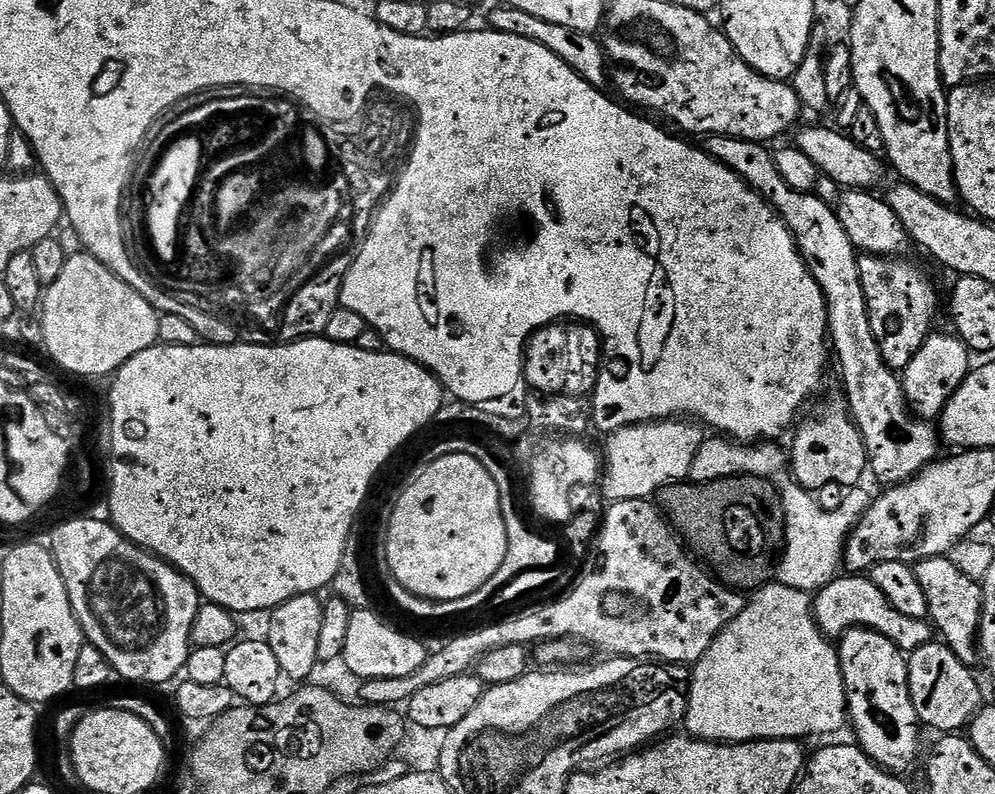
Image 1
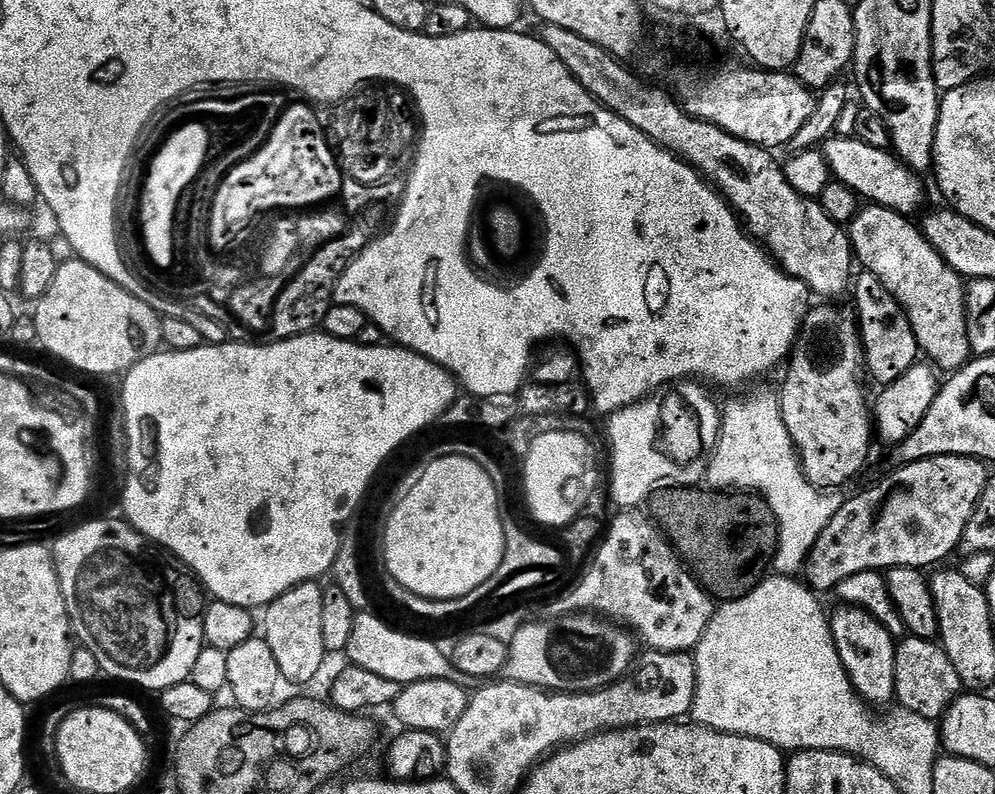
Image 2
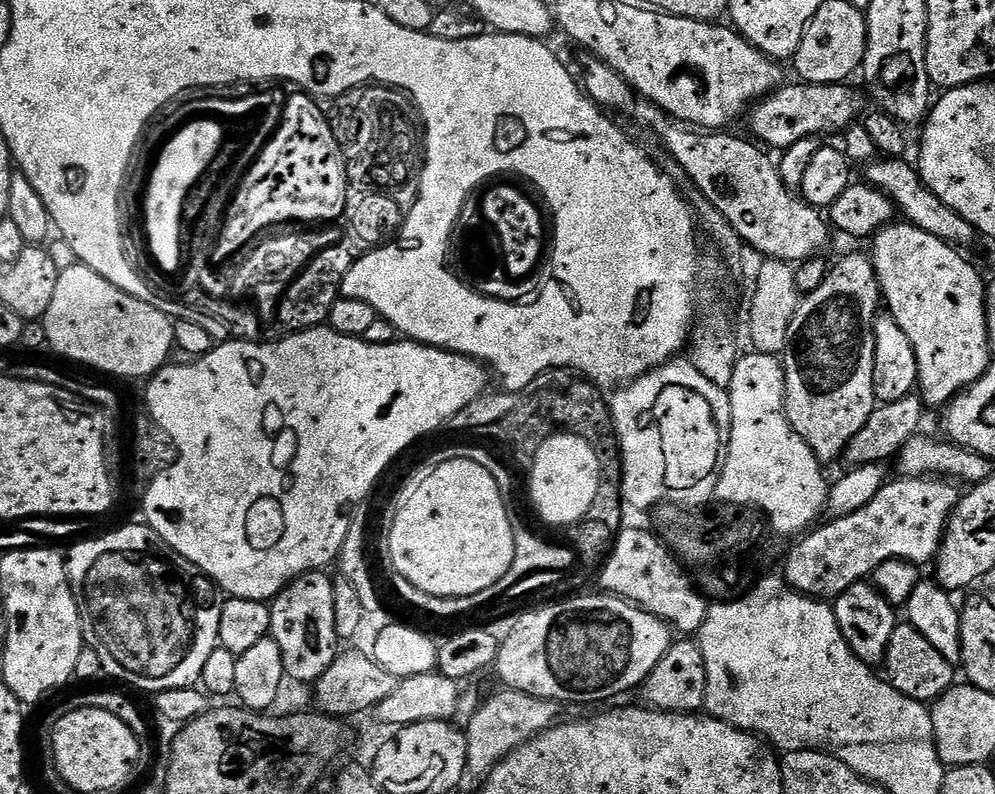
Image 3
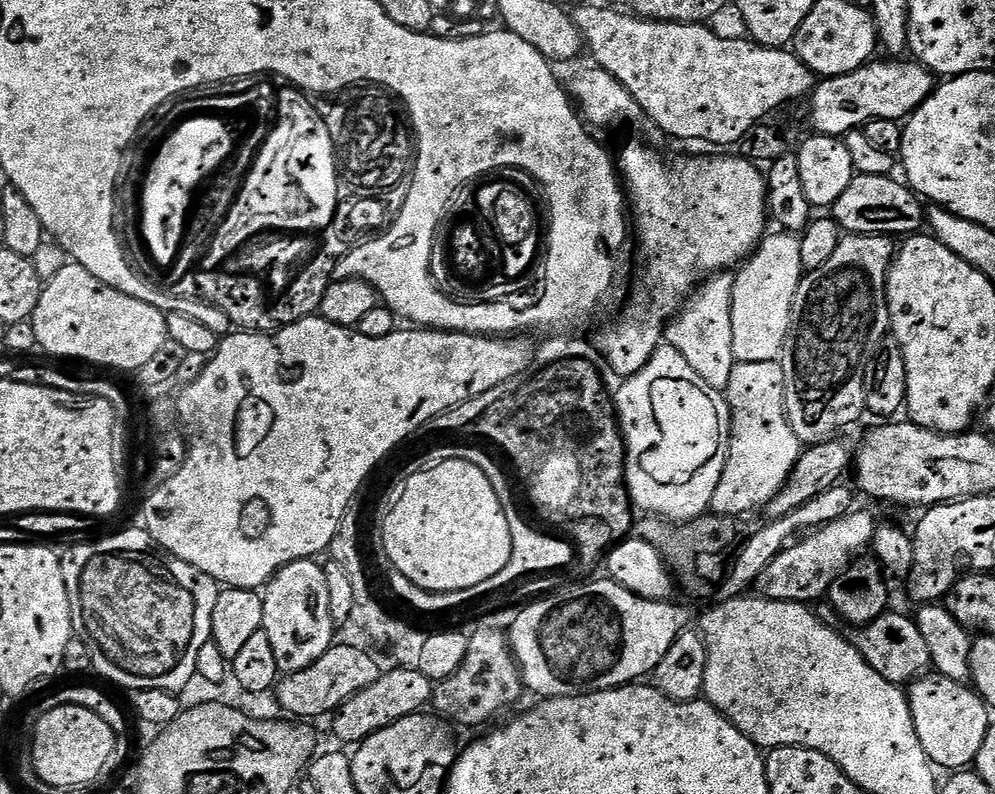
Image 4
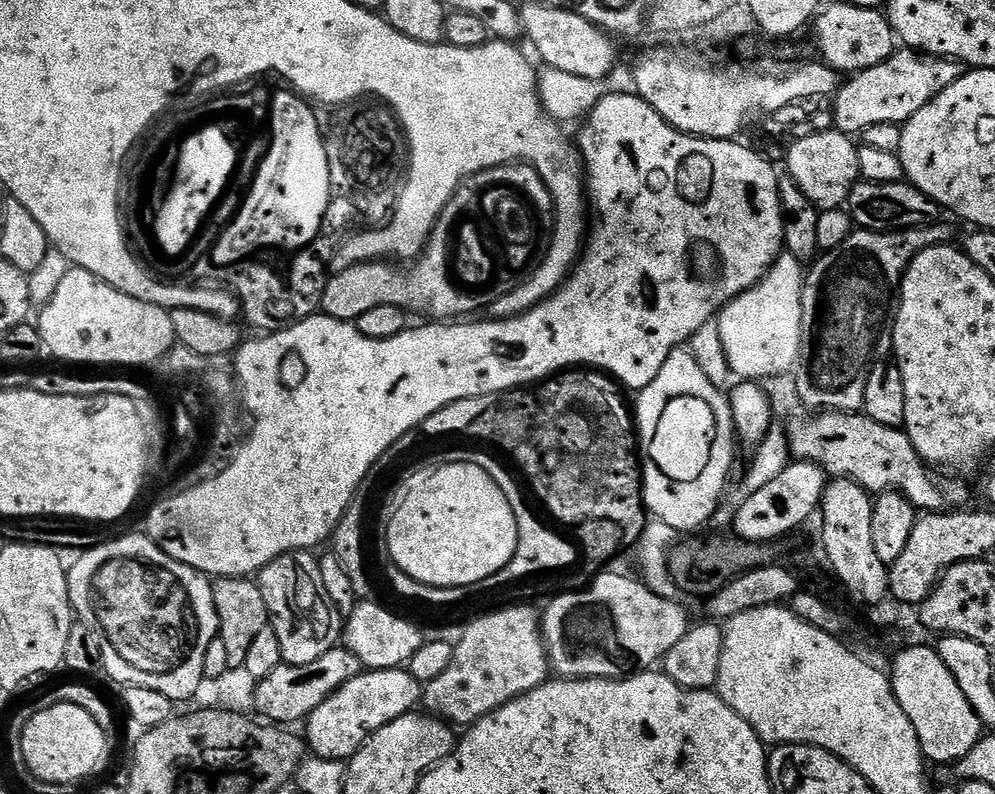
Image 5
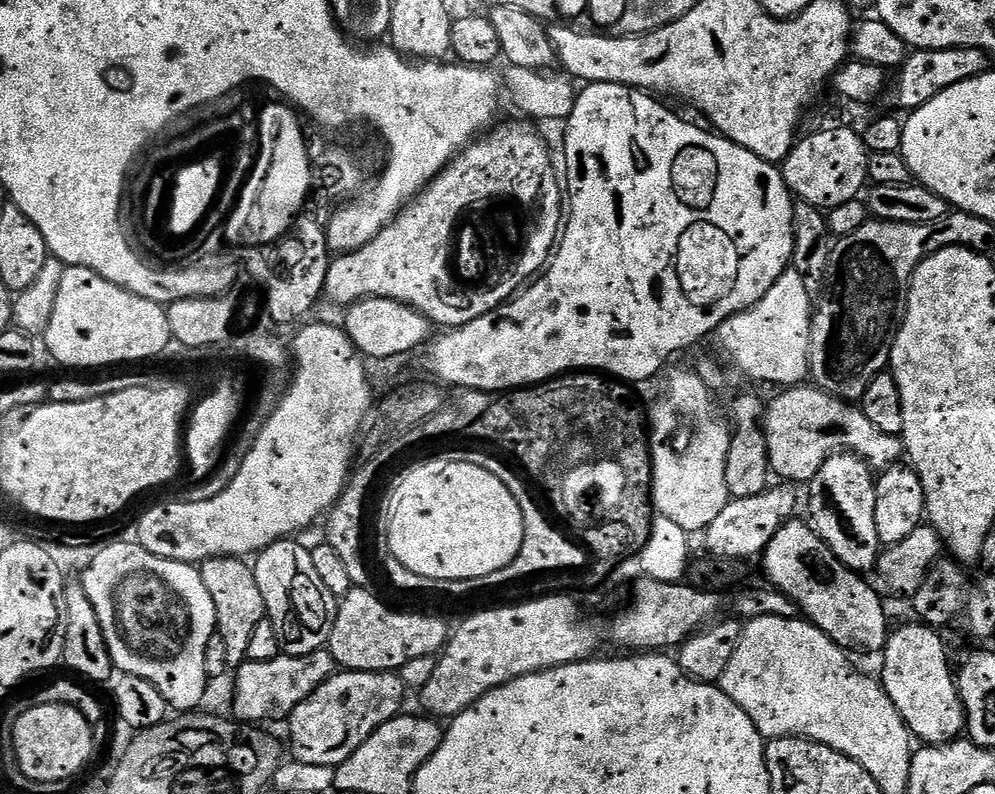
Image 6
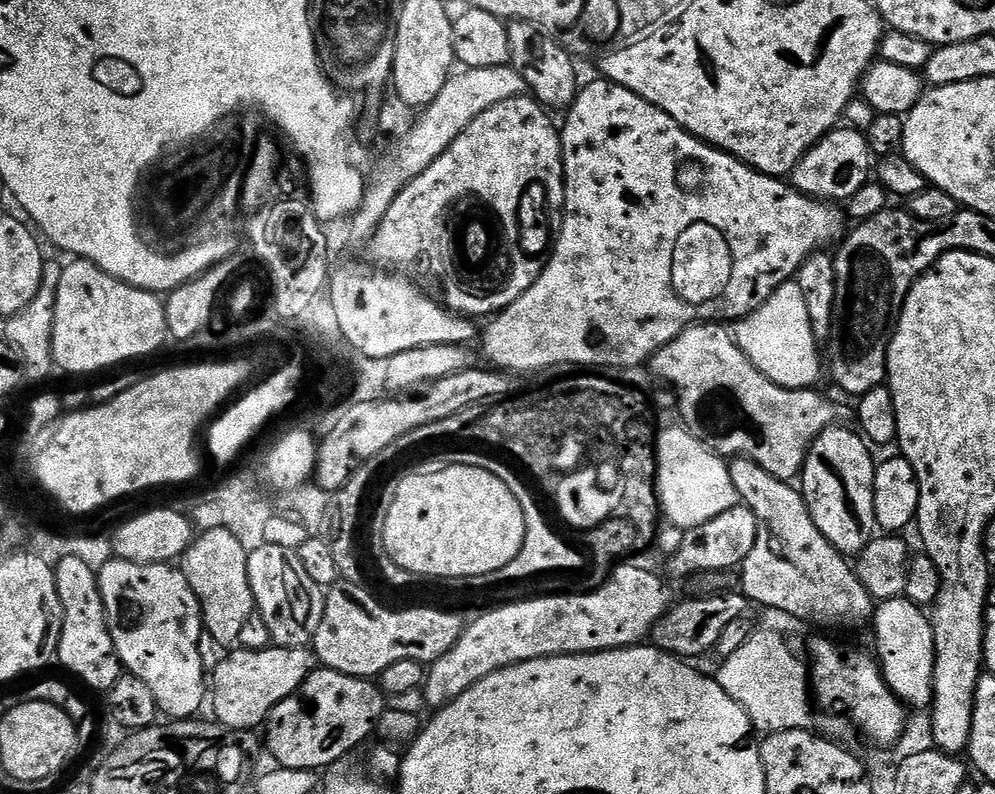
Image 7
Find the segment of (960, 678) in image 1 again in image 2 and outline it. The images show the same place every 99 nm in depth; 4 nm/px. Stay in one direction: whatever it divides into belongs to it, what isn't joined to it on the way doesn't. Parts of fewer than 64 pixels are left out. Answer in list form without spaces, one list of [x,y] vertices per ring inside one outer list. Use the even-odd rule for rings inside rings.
[[[911,634],[905,635],[896,646],[894,686],[899,707],[934,721],[939,721],[948,713],[948,707],[962,692],[958,670],[954,670],[954,662],[950,662],[943,647],[936,640],[924,640]]]

